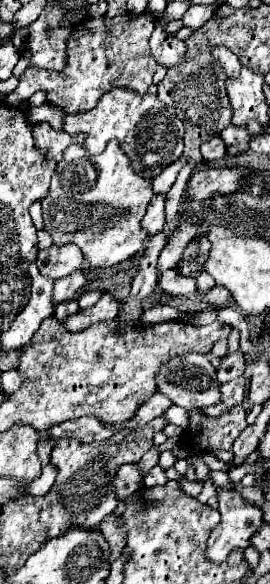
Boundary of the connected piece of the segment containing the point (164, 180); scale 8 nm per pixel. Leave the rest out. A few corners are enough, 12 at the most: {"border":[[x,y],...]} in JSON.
{"border":[[181,157],[153,181],[155,193],[167,193],[187,159]]}

